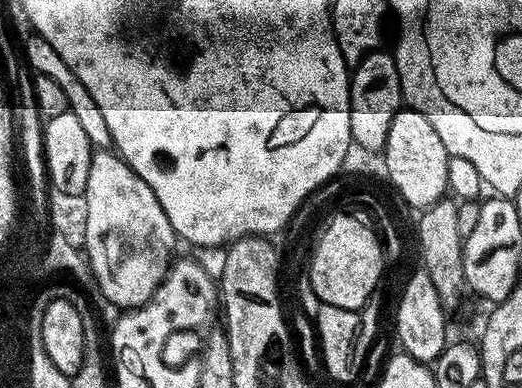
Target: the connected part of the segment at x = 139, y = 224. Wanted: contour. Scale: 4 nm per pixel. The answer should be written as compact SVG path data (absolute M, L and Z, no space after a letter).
M98 149L94 151L88 169L85 199L88 205L88 217L84 255L93 272L97 289L99 287L102 290L102 295L108 302L122 307L118 309L143 307L159 294L167 278L166 250L169 249L170 242L175 242L176 239L160 201L156 201L156 193L148 189L146 182L122 160L117 150Z

